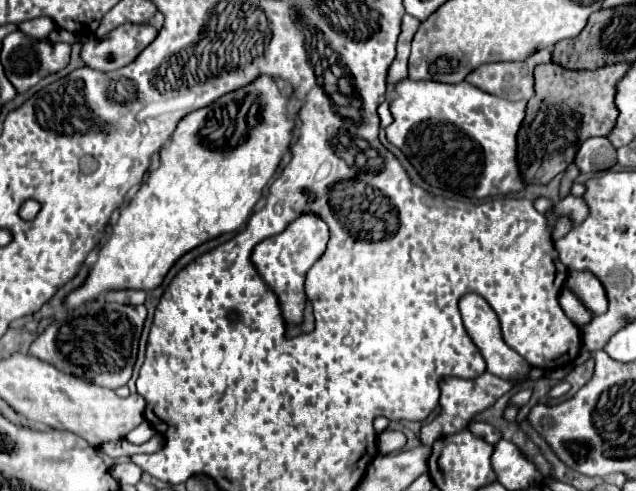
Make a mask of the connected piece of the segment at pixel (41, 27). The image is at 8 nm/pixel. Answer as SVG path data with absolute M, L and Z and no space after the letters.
M40 17L40 19L32 19L32 21L24 21L18 25L18 29L22 33L28 33L30 37L36 39L46 39L50 35L50 31L54 29L54 23L50 17Z

